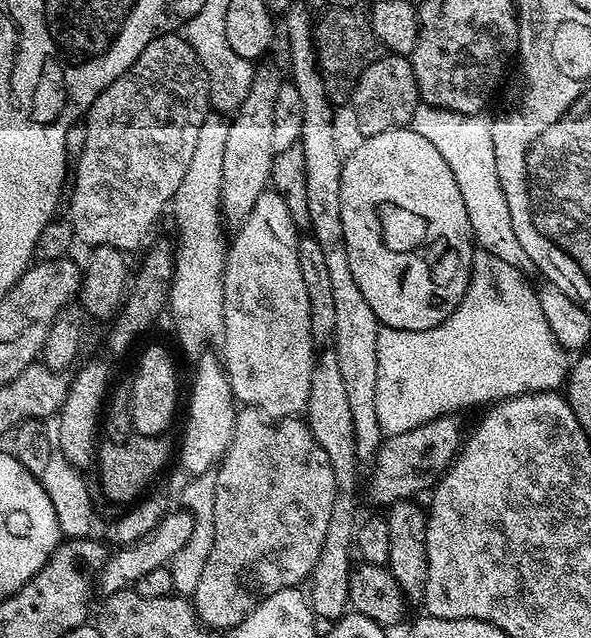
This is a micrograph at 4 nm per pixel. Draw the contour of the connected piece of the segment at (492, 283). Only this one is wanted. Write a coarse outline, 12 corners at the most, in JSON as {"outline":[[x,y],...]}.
{"outline":[[478,249],[443,323],[379,326],[387,436],[558,391],[572,366],[522,271]]}

